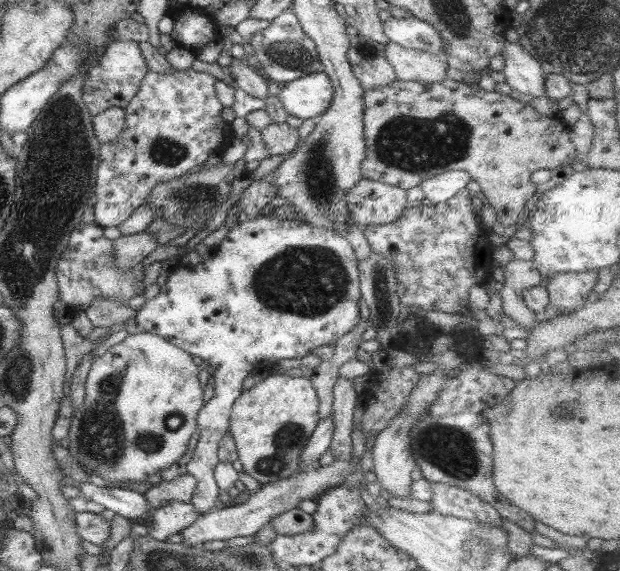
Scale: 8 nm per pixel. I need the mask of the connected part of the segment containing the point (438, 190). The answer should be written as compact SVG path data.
M448 171L423 181L419 187L433 203L442 203L466 188L471 179L465 171Z

